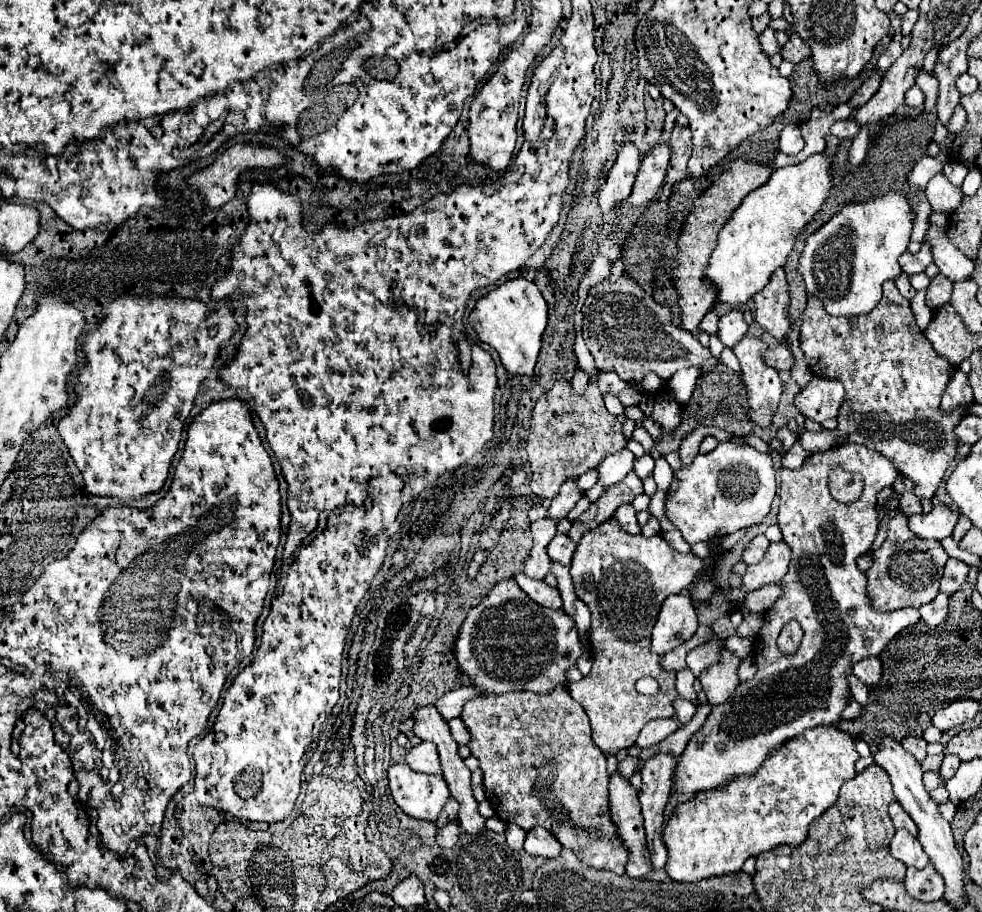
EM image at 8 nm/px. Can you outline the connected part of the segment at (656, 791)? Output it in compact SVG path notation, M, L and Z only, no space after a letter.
M658 754L650 758L642 770L642 790L638 794L642 804L642 816L646 826L646 842L650 850L650 860L654 870L664 868L666 864L666 846L660 838L664 808L672 792L672 774L676 760L668 754Z

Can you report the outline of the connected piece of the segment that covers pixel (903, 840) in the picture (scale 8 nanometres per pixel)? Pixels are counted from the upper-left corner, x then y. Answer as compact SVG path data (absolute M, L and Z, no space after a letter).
M896 830L892 842L890 842L890 854L904 862L906 866L914 866L914 868L924 868L926 864L930 864L930 858L926 856L922 844L918 842L916 836L912 836L906 830Z

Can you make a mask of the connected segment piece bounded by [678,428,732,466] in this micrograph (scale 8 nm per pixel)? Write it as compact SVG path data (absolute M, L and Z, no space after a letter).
M696 428L692 434L688 434L688 438L684 438L682 446L680 446L680 460L682 460L682 466L690 466L694 456L698 456L698 446L702 442L704 436L716 436L720 442L726 442L732 438L732 434L720 430L720 428Z

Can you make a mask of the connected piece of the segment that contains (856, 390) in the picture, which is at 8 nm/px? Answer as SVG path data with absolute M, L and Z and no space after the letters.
M886 280L882 300L876 304L876 308L874 308L872 312L862 314L862 316L830 316L830 314L826 314L826 310L822 308L822 302L820 302L816 296L808 296L808 306L806 306L804 316L802 316L802 332L800 332L800 336L802 336L802 350L804 350L804 354L806 354L806 360L808 360L810 368L812 368L812 372L818 374L818 376L826 376L826 378L840 380L842 386L846 388L846 402L842 404L840 414L838 414L838 428L836 428L836 430L824 430L822 434L818 434L818 432L804 432L804 434L800 434L800 444L802 444L802 448L804 448L808 454L826 452L826 450L830 450L834 444L844 444L844 442L856 442L856 444L864 444L864 446L868 446L868 448L874 448L874 450L882 452L886 458L890 458L890 460L896 464L898 472L904 474L904 476L908 476L908 478L916 484L914 494L922 500L922 504L932 504L934 490L938 488L938 484L940 484L944 472L948 470L950 462L952 462L954 456L956 456L956 446L958 446L958 442L956 442L956 436L954 436L954 426L956 426L958 420L964 416L964 412L962 412L962 410L960 410L960 412L952 412L952 414L940 412L938 404L940 404L942 392L944 392L944 388L946 388L946 384L948 384L948 380L950 380L950 372L952 372L954 368L952 368L942 356L938 356L938 354L932 350L932 346L930 346L930 342L926 340L924 332L916 326L914 314L912 314L912 310L910 310L910 302L898 292L894 280Z

